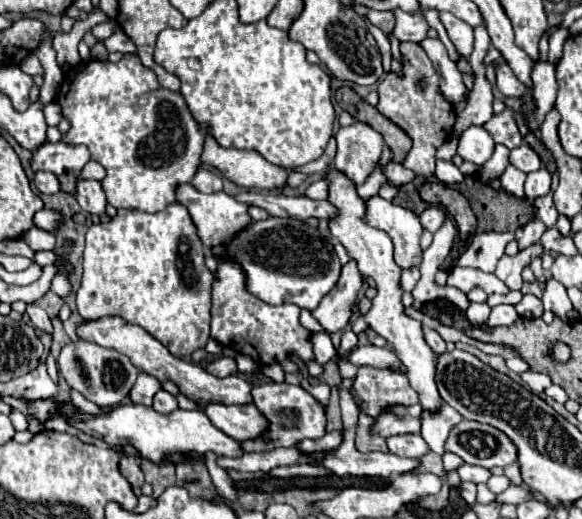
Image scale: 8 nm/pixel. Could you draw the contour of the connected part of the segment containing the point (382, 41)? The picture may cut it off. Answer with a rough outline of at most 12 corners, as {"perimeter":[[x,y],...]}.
{"perimeter":[[365,16],[367,24],[381,52],[385,72],[391,72],[391,45],[381,29],[372,25]]}

